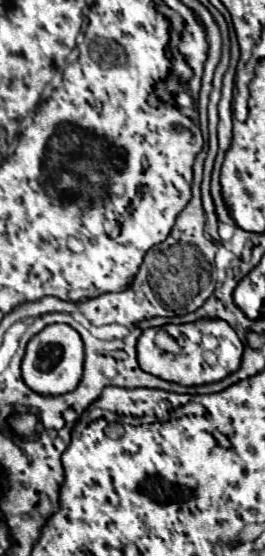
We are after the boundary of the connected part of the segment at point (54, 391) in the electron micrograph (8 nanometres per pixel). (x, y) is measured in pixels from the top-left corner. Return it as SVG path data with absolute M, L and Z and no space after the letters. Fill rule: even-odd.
M64 323L46 325L26 345L26 355L22 359L22 379L32 391L40 395L62 395L78 387L82 379L82 363L84 343L80 335L70 325Z

